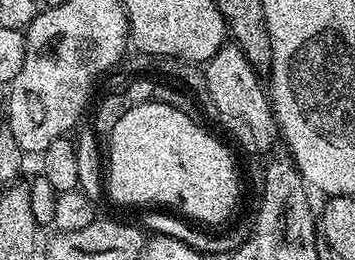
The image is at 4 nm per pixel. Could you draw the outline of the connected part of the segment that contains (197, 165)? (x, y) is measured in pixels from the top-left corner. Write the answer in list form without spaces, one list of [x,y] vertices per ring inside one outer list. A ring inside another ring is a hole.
[[[164,102],[140,104],[127,110],[107,137],[107,196],[117,204],[164,206],[201,226],[223,223],[236,210],[237,199],[241,196],[237,164],[228,146],[216,140],[207,129],[200,128],[197,122],[194,117]]]

